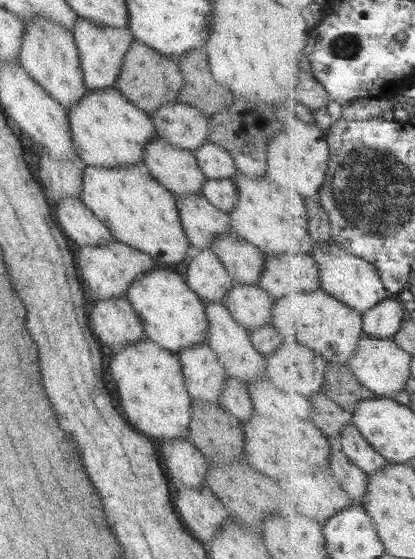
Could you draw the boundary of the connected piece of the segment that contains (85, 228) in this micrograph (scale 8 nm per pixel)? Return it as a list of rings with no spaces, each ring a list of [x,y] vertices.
[[[76,197],[56,201],[56,221],[77,245],[104,245],[112,241],[108,228]]]

